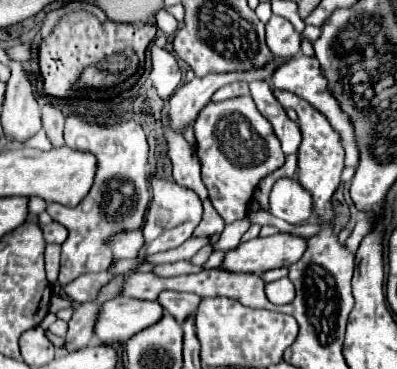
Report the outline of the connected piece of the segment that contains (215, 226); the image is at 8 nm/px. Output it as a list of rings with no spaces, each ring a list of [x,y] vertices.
[[[203,200],[203,208],[205,208],[205,216],[201,220],[201,224],[195,228],[193,236],[197,238],[211,238],[213,234],[221,234],[223,228],[225,228],[225,222],[223,218],[217,214],[217,210],[213,208],[213,204],[207,200]]]

